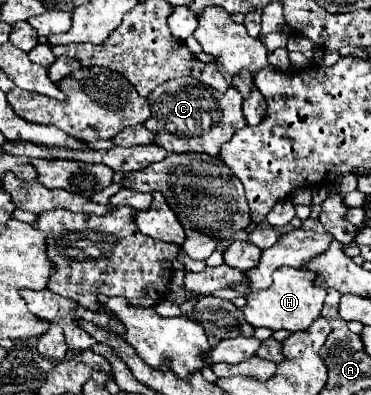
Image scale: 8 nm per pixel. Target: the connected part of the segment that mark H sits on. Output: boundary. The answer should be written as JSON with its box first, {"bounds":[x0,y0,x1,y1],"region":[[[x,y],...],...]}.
{"bounds":[241,267,325,333],"region":[[[281,267],[273,273],[273,283],[269,289],[247,295],[247,305],[241,307],[241,311],[251,327],[267,327],[271,331],[285,329],[289,333],[295,333],[309,329],[309,323],[313,323],[321,315],[323,301],[325,291],[319,289],[319,285],[315,285],[313,273],[305,269]]]}

